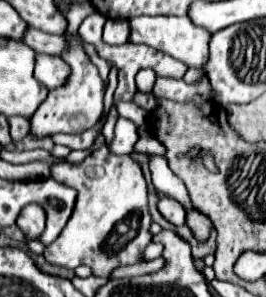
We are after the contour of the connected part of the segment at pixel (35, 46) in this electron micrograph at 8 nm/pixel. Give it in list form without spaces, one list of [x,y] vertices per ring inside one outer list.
[[[32,26],[26,28],[22,42],[26,42],[26,46],[30,46],[34,52],[42,52],[42,54],[60,54],[62,48],[66,48],[64,36],[46,34],[46,32],[36,30]]]

